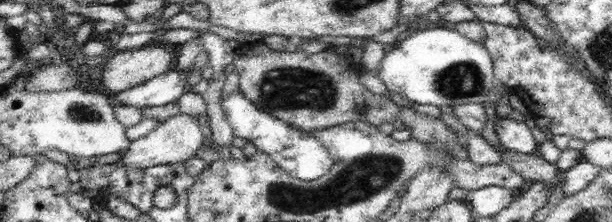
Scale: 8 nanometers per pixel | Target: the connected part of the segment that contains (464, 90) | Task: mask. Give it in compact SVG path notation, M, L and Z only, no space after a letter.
M440 23L435 28L411 31L380 63L378 77L390 89L420 105L482 104L496 85L493 60L485 44L468 40L453 26Z

